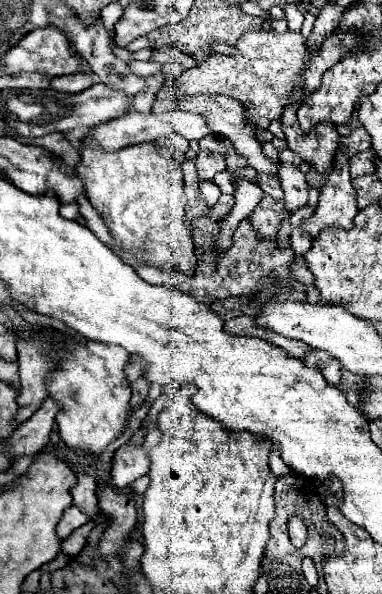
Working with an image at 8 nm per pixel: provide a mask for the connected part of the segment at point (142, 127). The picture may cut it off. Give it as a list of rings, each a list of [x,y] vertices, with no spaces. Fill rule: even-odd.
[[[170,110],[170,112],[162,112],[162,114],[128,112],[122,118],[110,120],[106,124],[100,124],[100,126],[90,130],[90,134],[106,150],[118,150],[118,148],[126,148],[126,146],[132,146],[132,144],[140,144],[140,142],[152,142],[152,140],[158,140],[158,138],[162,138],[166,134],[172,134],[172,132],[178,132],[188,140],[202,140],[204,136],[210,134],[210,128],[208,128],[208,122],[204,120],[204,116],[200,116],[200,114],[182,112],[182,110]]]

